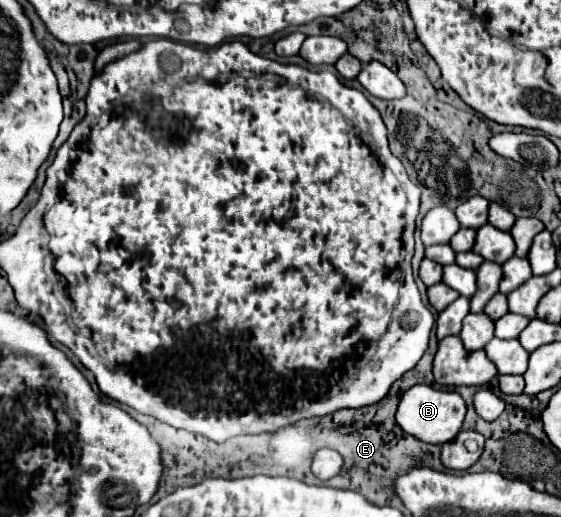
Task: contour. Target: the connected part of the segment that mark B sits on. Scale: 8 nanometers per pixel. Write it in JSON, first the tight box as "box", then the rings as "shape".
{"box":[397,385,465,445],"shape":[[[415,385],[409,391],[405,391],[397,409],[397,423],[405,433],[417,437],[419,441],[437,445],[451,441],[461,431],[463,419],[465,419],[463,397],[453,391],[433,389],[431,385]]]}

